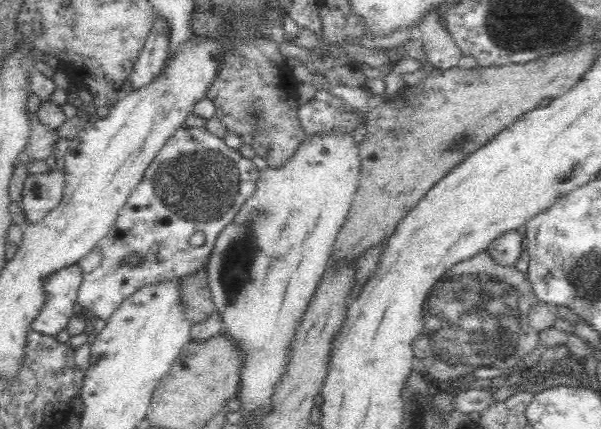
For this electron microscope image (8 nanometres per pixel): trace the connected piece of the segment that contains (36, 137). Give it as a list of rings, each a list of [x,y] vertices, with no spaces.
[[[30,114],[29,125],[31,136],[25,146],[25,150],[18,155],[18,161],[22,164],[29,162],[45,161],[48,156],[54,155],[54,145],[59,140],[55,131],[47,129],[38,118]]]

